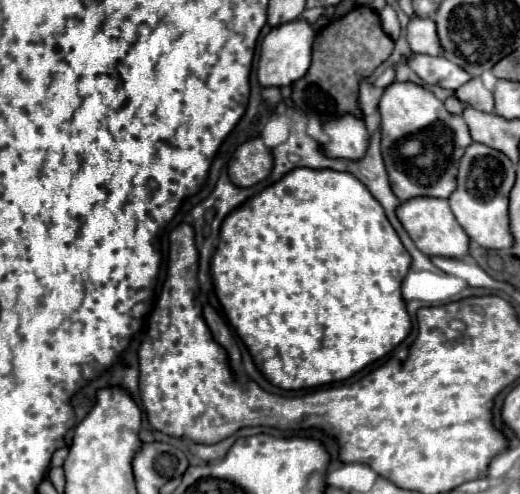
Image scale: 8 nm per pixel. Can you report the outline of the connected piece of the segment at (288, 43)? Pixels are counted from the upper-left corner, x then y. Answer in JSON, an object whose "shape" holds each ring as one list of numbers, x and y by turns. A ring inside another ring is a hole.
{"shape":[[297,18,289,24,281,24,273,28,261,42,261,56,259,56,259,84,261,86,289,86,305,76,311,64,311,50,313,50,315,30,303,18]]}

